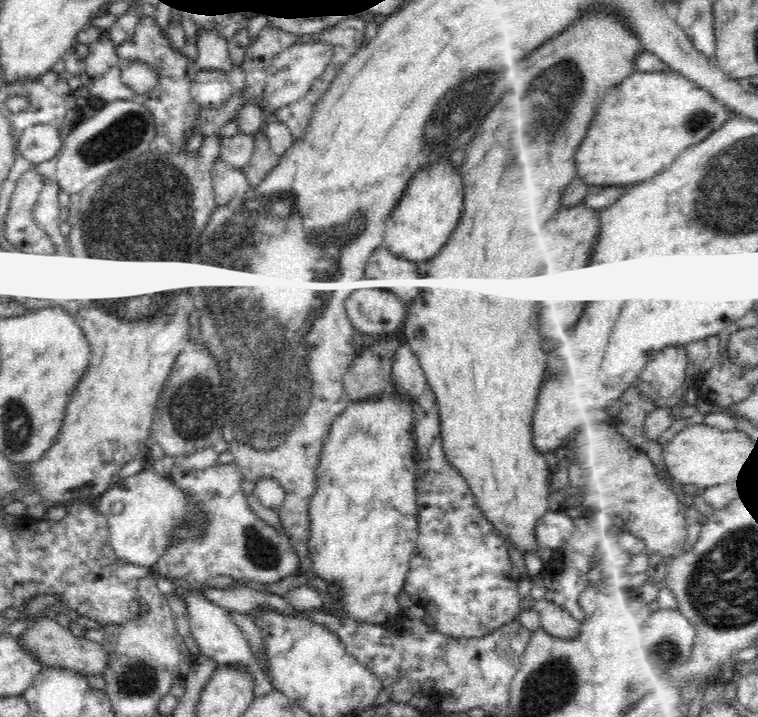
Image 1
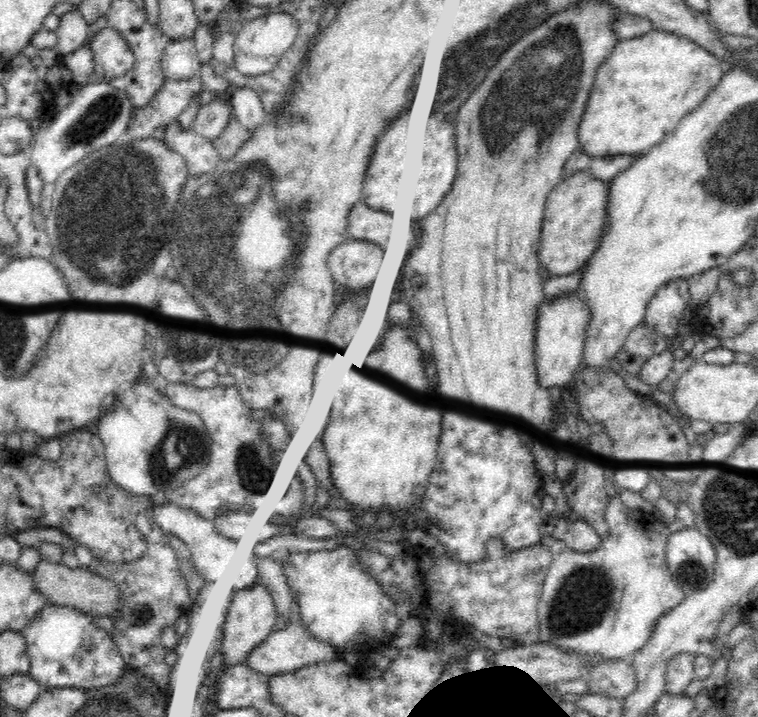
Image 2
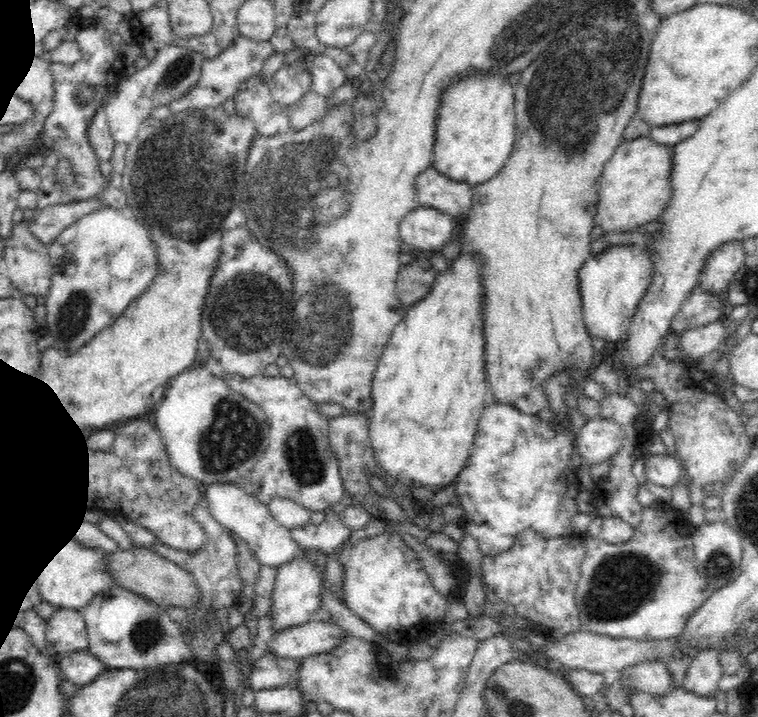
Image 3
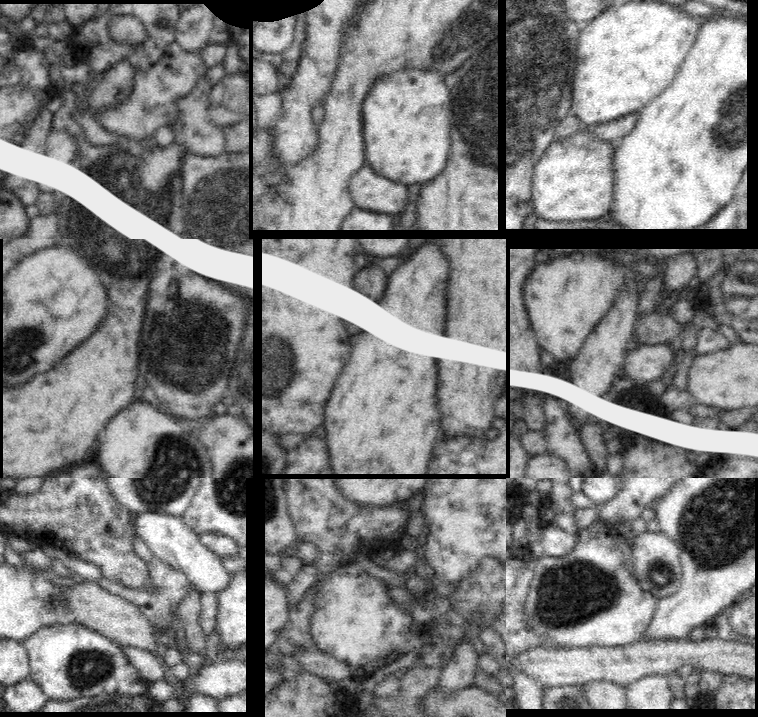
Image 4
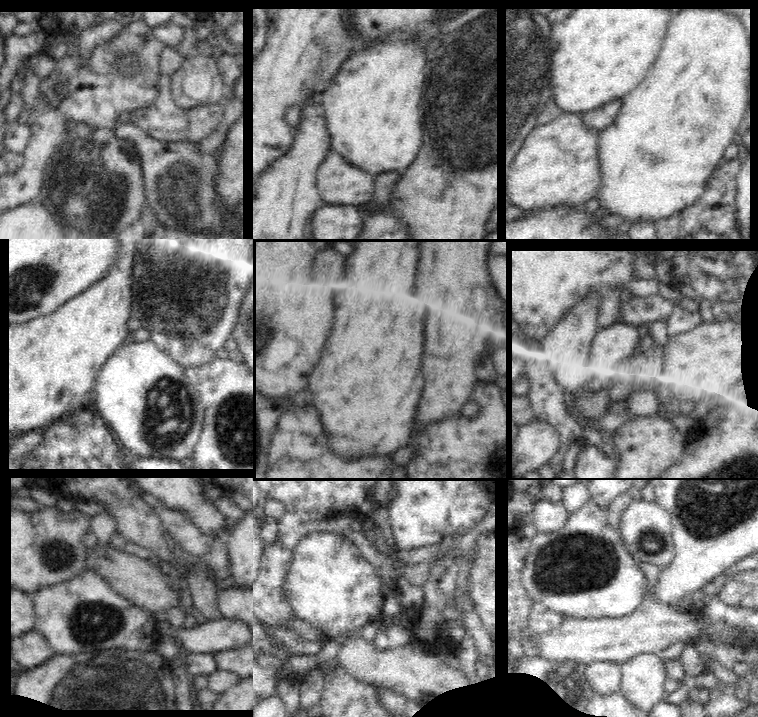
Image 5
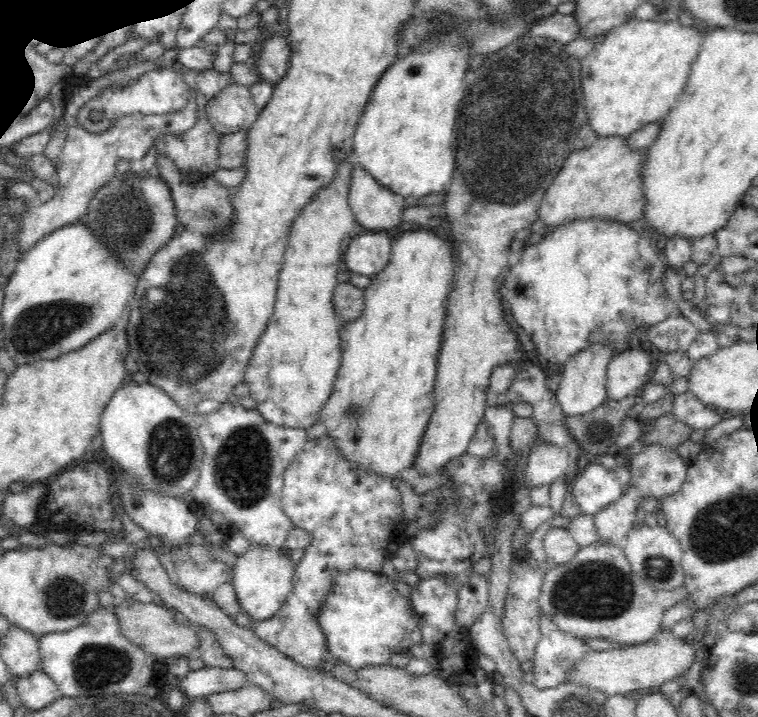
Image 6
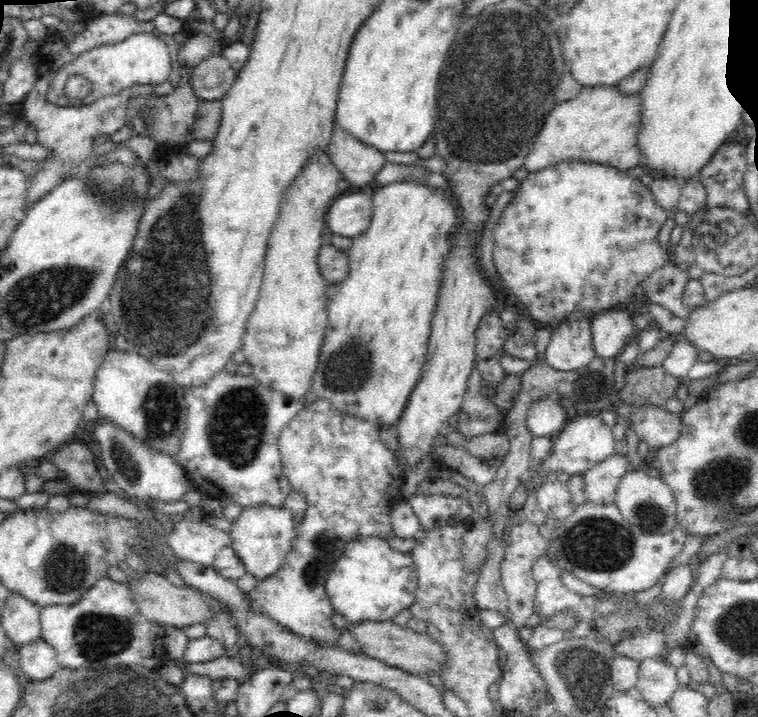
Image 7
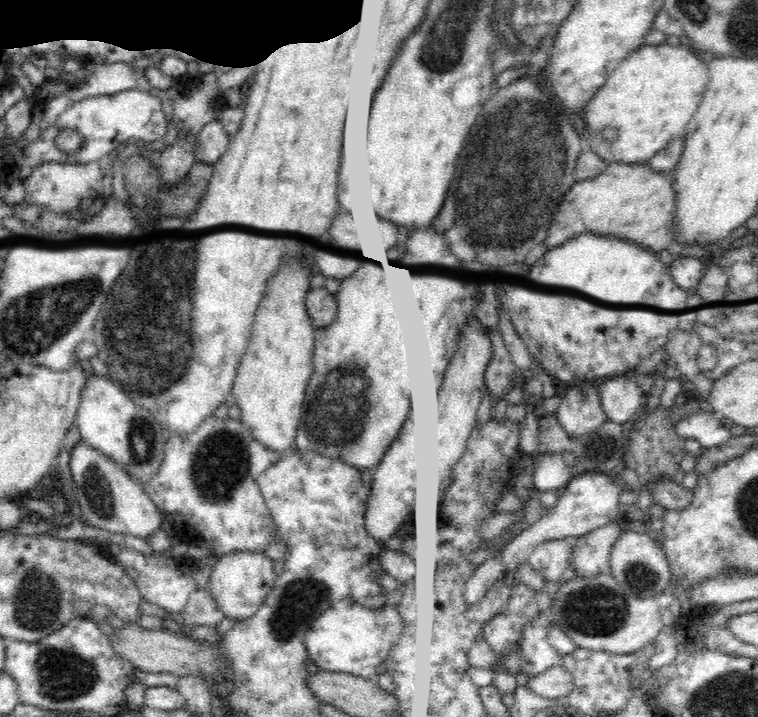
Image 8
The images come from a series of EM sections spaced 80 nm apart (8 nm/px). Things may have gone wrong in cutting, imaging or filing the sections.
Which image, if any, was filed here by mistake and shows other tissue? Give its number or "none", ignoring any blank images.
none

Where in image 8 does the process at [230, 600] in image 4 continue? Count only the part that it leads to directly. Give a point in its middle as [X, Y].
[240, 581]

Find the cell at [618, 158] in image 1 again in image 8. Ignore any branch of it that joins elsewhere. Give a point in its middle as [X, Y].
[648, 102]

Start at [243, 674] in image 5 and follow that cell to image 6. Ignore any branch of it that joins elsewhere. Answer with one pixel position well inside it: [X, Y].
[251, 699]

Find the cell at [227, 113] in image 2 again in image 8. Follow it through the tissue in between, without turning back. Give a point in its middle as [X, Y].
[212, 143]

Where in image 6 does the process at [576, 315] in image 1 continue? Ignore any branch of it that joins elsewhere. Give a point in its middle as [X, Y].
[606, 180]

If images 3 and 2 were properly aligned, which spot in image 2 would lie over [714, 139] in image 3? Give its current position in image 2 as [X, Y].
[662, 169]

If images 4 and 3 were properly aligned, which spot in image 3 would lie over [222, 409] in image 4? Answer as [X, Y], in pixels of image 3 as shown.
[279, 370]

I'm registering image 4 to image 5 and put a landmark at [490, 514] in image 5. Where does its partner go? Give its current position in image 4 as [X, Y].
[510, 537]

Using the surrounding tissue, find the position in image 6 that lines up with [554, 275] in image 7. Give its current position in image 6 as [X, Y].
[566, 321]

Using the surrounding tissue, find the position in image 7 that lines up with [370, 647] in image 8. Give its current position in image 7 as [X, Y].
[394, 590]

